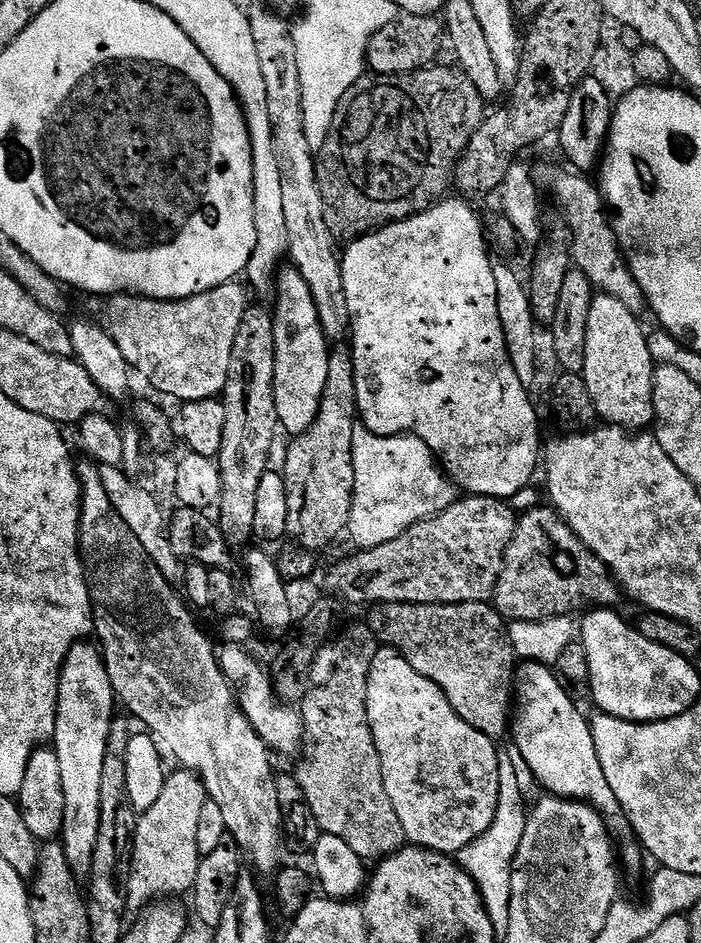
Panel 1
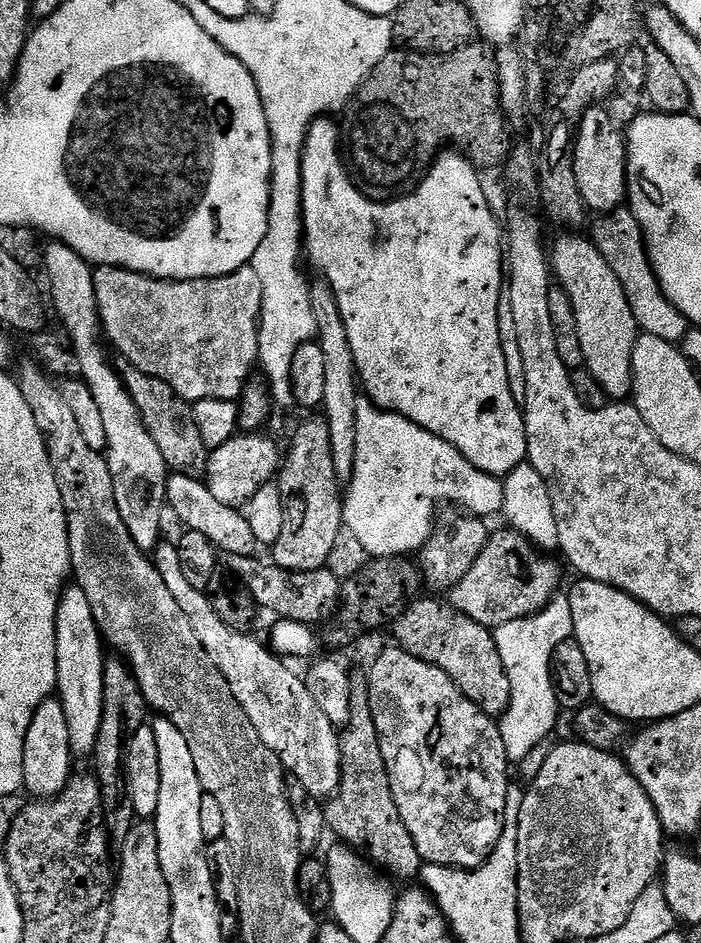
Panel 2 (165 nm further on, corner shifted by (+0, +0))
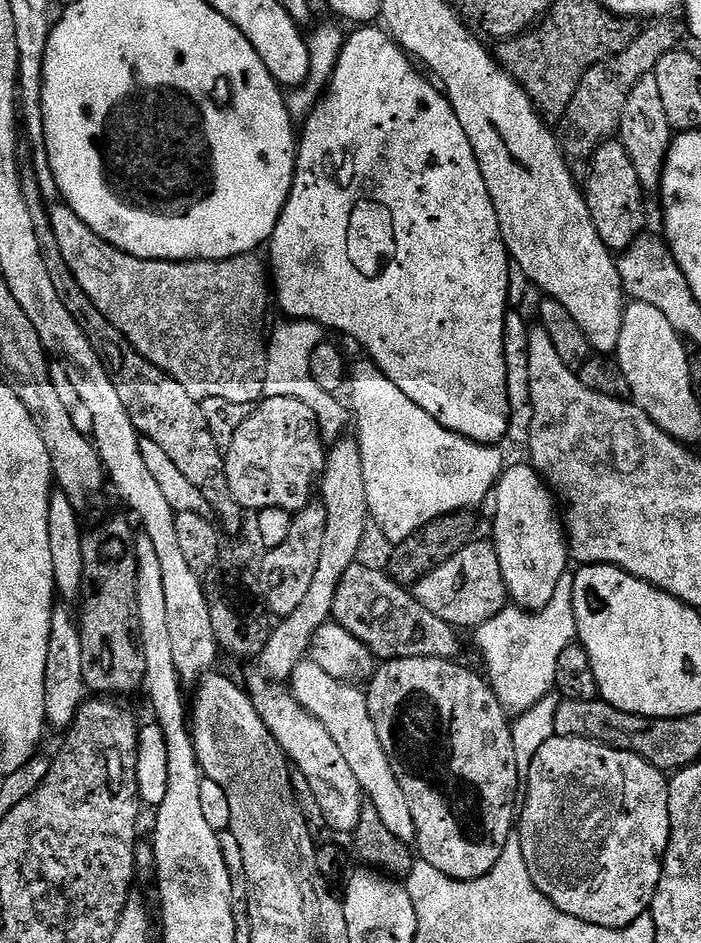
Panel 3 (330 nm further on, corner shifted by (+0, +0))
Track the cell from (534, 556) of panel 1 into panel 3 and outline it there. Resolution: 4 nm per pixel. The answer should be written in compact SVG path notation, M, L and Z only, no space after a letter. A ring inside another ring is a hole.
M473 539L462 550L458 550L450 562L442 562L438 570L430 570L430 574L414 585L416 600L422 602L430 614L442 618L442 622L451 624L457 630L481 628L506 607L506 589L496 546L485 540Z

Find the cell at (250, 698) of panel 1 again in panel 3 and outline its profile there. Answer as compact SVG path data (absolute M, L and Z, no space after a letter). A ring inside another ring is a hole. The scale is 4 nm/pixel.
M255 675L246 683L246 691L285 757L295 768L302 770L302 774L306 774L306 782L310 782L310 790L314 790L314 798L318 798L318 806L322 806L324 811L325 825L336 832L355 833L362 793L358 778L354 778L354 770L350 770L350 762L346 762L346 758L342 758L342 750L338 750L338 742L330 738L330 730L326 730L318 718L311 716L287 687L277 686L263 675Z

